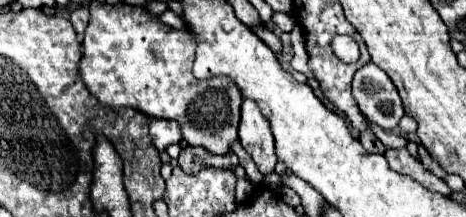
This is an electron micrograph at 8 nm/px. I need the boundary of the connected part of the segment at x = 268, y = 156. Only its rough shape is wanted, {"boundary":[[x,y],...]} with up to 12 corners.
{"boundary":[[242,101],[238,137],[258,171],[278,161],[270,123]]}

